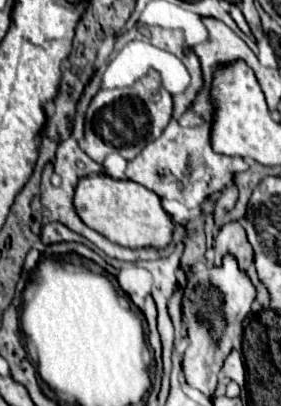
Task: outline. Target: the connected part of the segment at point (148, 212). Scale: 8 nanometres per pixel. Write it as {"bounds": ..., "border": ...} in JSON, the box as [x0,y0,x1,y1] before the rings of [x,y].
{"bounds":[73,174,173,248],"border":[[[87,174],[79,178],[73,196],[77,216],[95,232],[103,234],[107,240],[127,246],[127,248],[143,248],[155,246],[163,248],[171,240],[173,222],[169,214],[163,210],[161,200],[155,192],[143,188],[131,180],[113,180],[105,174]]]}

